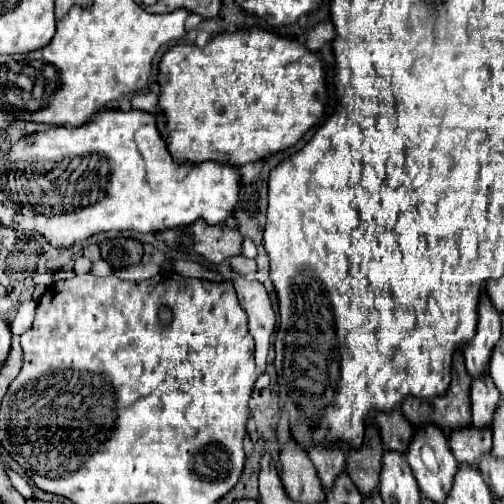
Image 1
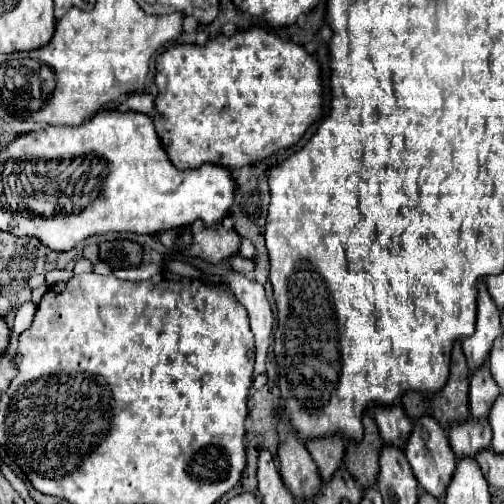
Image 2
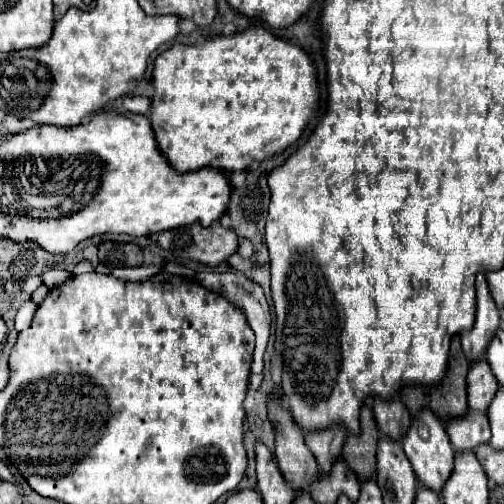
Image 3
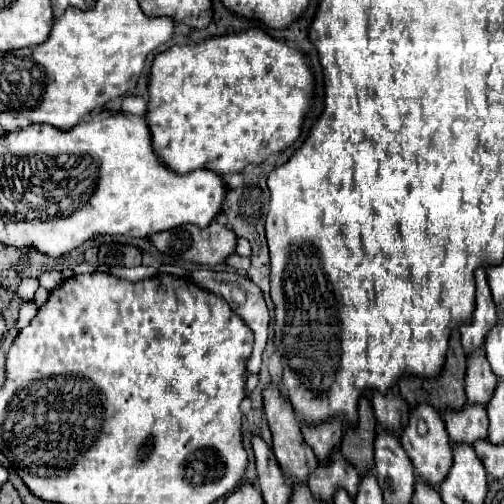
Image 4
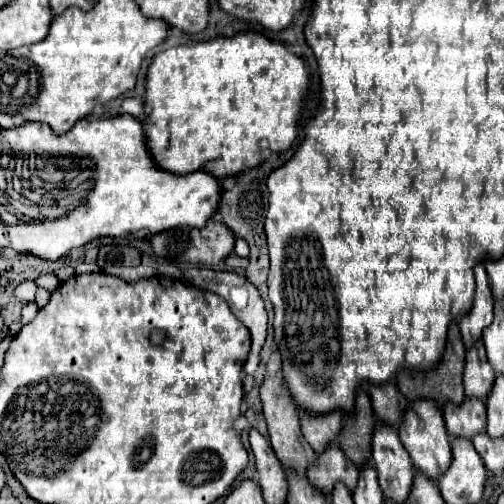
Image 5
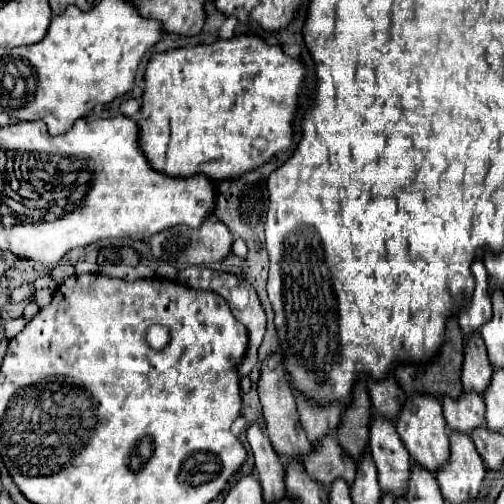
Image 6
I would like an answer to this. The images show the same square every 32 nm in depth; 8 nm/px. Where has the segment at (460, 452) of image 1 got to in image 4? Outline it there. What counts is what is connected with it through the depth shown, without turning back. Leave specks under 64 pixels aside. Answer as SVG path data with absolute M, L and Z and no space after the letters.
M468 404L468 408L464 408L464 412L454 412L452 416L444 416L446 422L446 430L450 434L452 444L468 444L474 446L478 440L488 440L488 416L484 408L472 408Z

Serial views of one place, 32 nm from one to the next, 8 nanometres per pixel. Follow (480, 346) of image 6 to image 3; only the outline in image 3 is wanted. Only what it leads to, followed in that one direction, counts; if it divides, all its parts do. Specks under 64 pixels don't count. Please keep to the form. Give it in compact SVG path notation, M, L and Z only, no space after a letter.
M480 358L470 366L468 372L468 406L474 412L488 412L492 398L496 396L498 384L492 376L486 358Z

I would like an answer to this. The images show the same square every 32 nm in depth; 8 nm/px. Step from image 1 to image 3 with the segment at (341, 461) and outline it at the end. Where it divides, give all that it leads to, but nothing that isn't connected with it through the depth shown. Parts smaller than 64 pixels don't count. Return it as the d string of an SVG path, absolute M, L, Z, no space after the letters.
M330 428L328 432L306 434L306 446L314 454L320 466L320 472L328 474L332 470L332 464L340 460L344 438L346 438L346 432L342 428Z

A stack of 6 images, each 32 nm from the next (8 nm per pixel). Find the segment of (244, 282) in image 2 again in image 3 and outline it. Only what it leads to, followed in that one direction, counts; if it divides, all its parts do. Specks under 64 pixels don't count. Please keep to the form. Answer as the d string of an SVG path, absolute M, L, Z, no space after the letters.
M200 272L196 276L196 280L200 284L204 284L206 288L224 292L228 296L228 300L232 300L236 306L244 308L248 324L256 334L256 350L254 350L254 360L252 360L252 372L262 374L264 372L264 352L268 346L270 324L272 324L270 306L266 302L262 286L256 284L254 280L246 278L240 272L226 272L226 274Z

